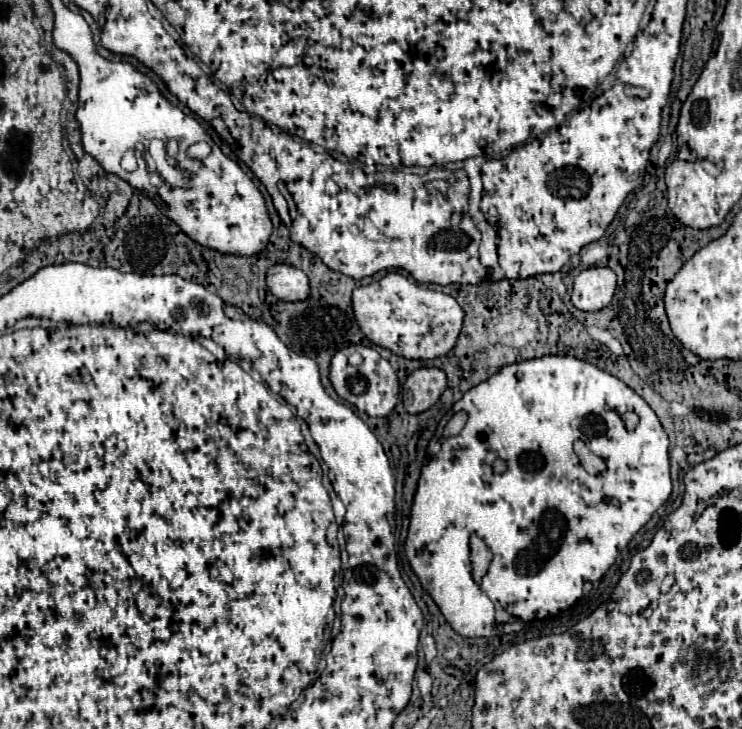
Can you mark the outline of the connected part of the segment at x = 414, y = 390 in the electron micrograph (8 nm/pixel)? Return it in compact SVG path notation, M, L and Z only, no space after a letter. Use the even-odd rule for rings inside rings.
M418 368L402 384L402 402L410 414L428 410L444 392L446 374L440 368Z

